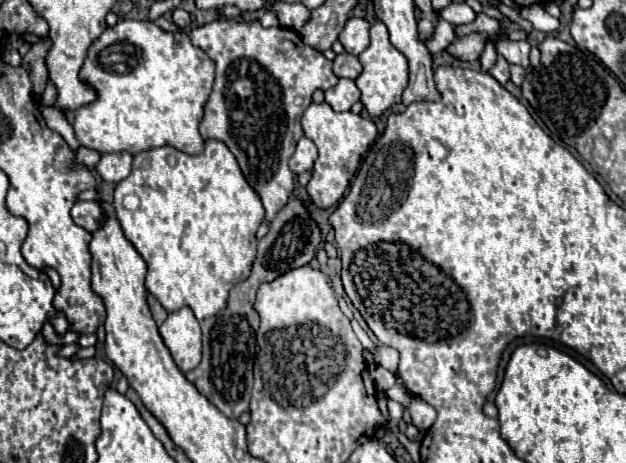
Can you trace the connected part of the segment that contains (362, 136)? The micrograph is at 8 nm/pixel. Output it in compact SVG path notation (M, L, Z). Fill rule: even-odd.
M325 101L311 103L307 107L307 111L303 113L301 125L303 125L305 135L319 149L319 157L313 165L313 177L307 185L307 193L317 207L321 207L321 209L333 207L339 203L339 199L343 197L345 189L351 183L351 177L357 173L363 153L374 143L375 137L377 137L377 127L371 119L365 119L363 115L355 115L351 111L335 113Z

